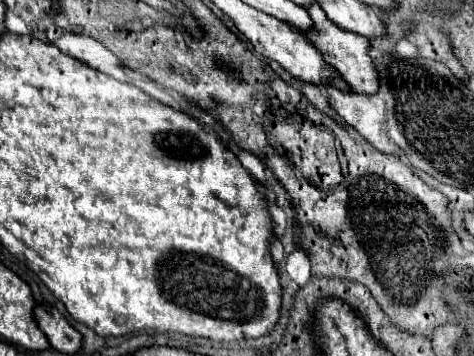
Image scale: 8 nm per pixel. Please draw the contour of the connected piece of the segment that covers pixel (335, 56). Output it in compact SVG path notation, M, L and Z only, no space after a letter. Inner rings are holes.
M316 2L304 6L304 10L312 18L312 28L310 30L302 30L302 34L306 36L306 40L312 42L312 46L322 54L322 58L326 60L326 64L330 64L330 66L334 66L338 70L338 74L342 76L342 80L350 88L354 86L354 90L362 90L364 94L374 94L374 90L378 90L378 74L374 70L372 58L368 56L370 40L364 38L364 36L360 36L360 34L354 34L354 32L338 28L334 22L330 22L326 18L324 10Z

